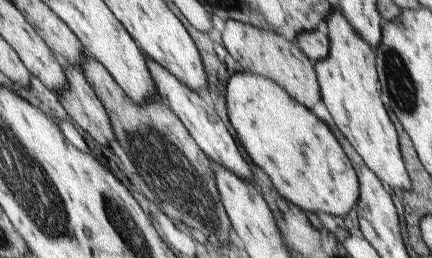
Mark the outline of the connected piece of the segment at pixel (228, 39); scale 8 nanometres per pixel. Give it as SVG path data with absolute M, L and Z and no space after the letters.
M233 19L225 22L225 28L219 37L219 42L241 64L245 74L257 74L269 78L306 108L313 108L317 102L321 102L322 94L319 94L319 84L315 78L313 64L309 62L309 57L296 42L288 41L280 34L243 24Z

